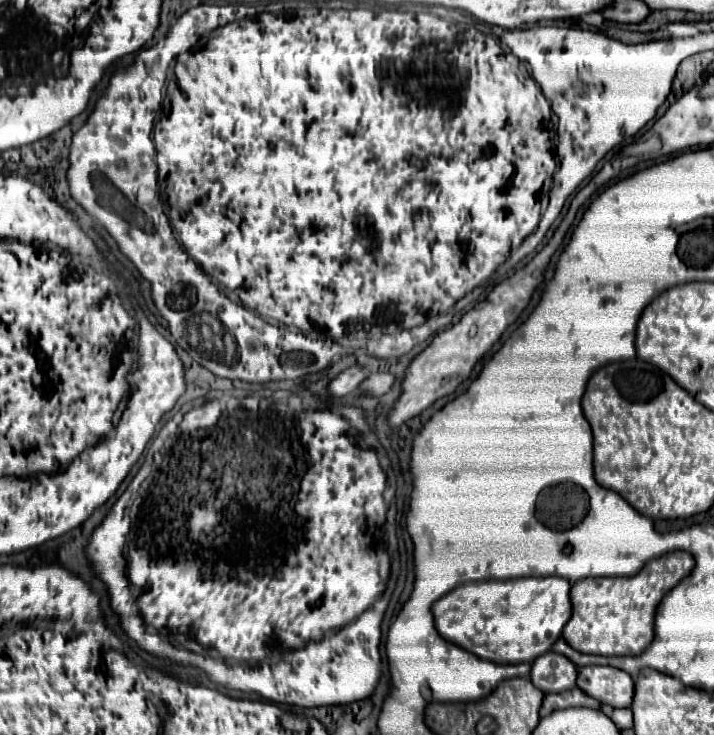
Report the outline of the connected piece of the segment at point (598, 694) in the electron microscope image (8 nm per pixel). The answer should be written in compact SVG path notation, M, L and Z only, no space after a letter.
M581 667L577 677L579 689L611 707L631 707L635 697L635 681L629 673L615 667Z

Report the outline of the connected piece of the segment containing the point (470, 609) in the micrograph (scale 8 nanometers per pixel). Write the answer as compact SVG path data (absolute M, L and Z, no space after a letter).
M525 577L467 583L433 605L441 637L495 663L525 663L551 651L571 619L571 583L563 577Z

